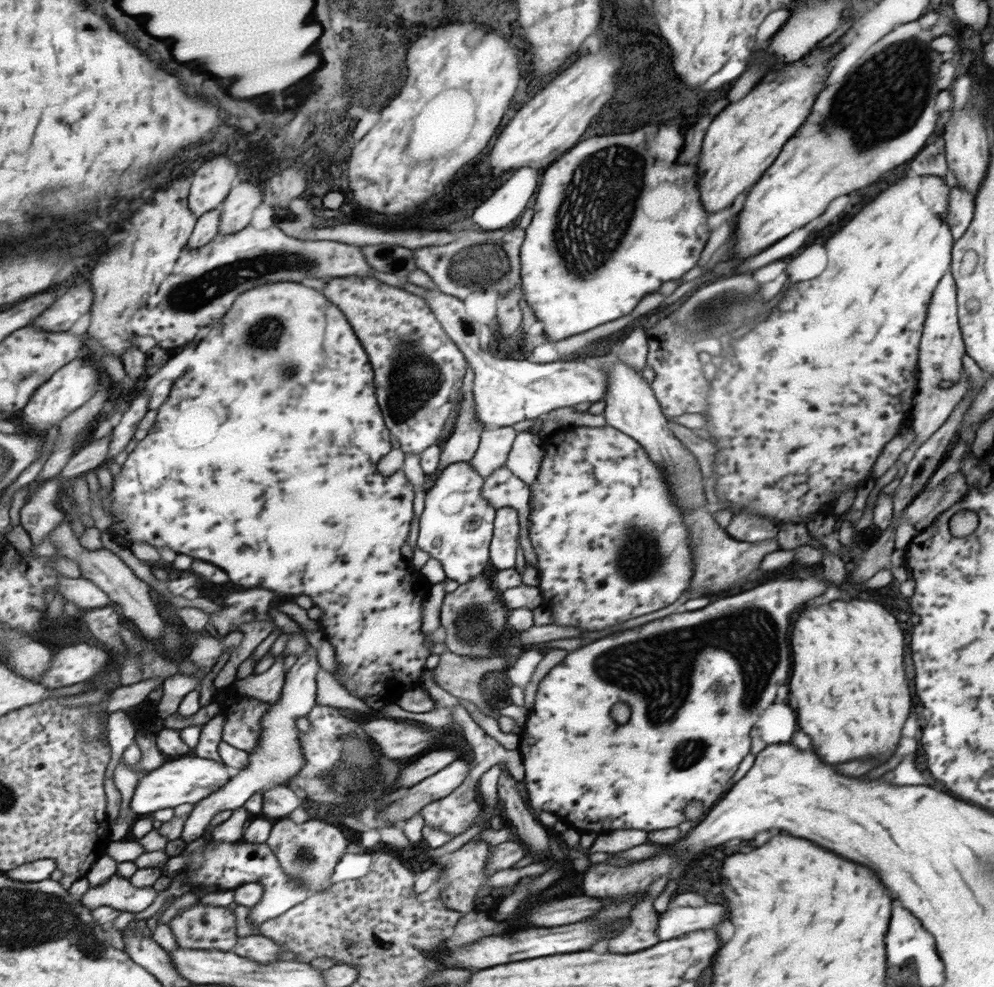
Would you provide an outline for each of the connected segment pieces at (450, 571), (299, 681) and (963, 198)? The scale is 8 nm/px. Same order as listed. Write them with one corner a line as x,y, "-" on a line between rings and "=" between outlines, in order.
469,462
451,463
441,470
431,489
424,494
416,546
441,562
445,578
463,585
477,574
487,572
490,574
491,585
503,592
522,586
522,582
515,570
498,569
489,561
488,546
496,510
490,508
481,495
483,480
484,478
471,468
=
311,648
309,652
298,656
297,662
287,671
282,698
271,705
271,709
265,713
262,721
262,734
259,739
259,747
251,753
249,765
232,774
227,785
217,790
217,794
211,794
201,802
201,806
193,808
185,820
180,840
195,840
203,836
204,830
211,824
220,812
227,810
237,810
245,806
245,802
263,792
267,786
281,785
297,776
305,764
305,751
299,739
300,732
297,728
297,720
309,716
309,712
318,704
318,680
317,675
322,673
322,669
317,662
317,650
=
957,186
949,187
944,222
949,228
953,242
967,232
968,225
972,222
973,214
975,214
974,195

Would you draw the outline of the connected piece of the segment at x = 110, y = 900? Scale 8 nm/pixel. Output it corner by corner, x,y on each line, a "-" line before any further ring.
115,874
106,884
90,887
81,902
92,911
100,906
112,906
117,910
136,913
153,906
157,892
154,886
137,888
130,878

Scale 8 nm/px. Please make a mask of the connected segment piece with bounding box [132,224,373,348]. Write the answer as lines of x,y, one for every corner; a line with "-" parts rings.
251,224
237,234
218,234
207,246
185,247
180,262
178,270
173,272
171,284
164,285
161,296
158,294
155,297
154,301
161,302
161,304
149,306
141,318
137,316
135,320
132,320
133,330
137,330
139,336
155,336
155,340
159,342
157,346
163,346
163,348
177,348
177,346
185,346
187,342
191,342
195,336
195,326
207,326
217,318
221,320
221,316
225,316
233,308
237,297
247,290
257,288
259,280
263,280
262,285
265,286
265,284
273,284
273,282
303,282
307,278
323,278
323,276
333,276
333,278
341,278
341,276
371,277
373,274
371,268
365,264
359,246
333,242
333,240
291,238
277,224
265,230

